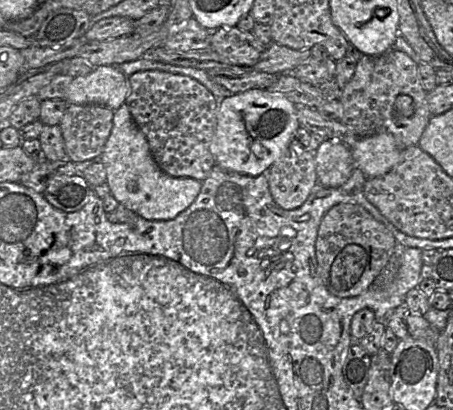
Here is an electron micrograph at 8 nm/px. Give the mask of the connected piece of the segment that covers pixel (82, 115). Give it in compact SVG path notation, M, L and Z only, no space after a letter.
M68 104L59 124L67 158L74 162L99 160L113 125L114 110L102 105Z

